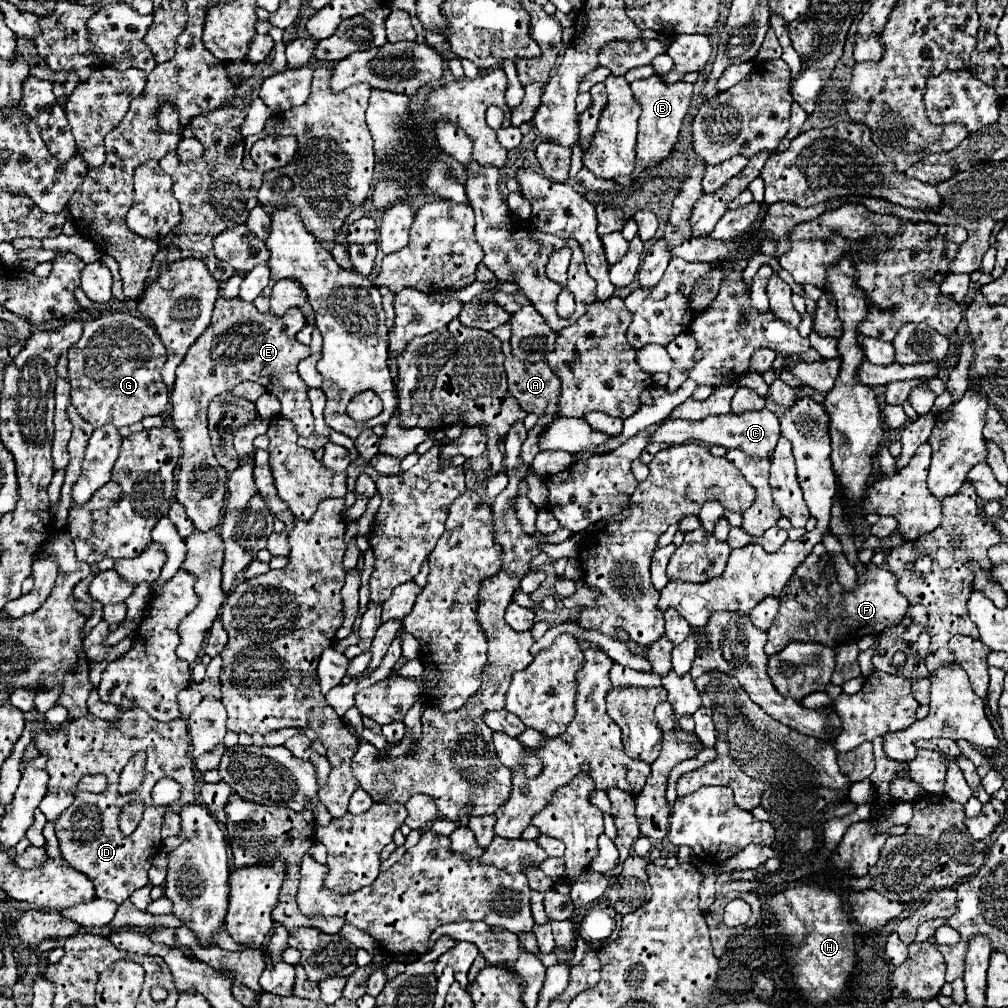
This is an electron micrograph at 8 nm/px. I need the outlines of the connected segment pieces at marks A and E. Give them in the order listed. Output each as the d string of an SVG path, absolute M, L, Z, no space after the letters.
M503 343L505 371L509 379L509 393L519 401L525 413L557 415L557 401L561 395L561 379L545 365L519 361L511 353L511 345Z
M219 297L207 331L189 347L185 359L177 367L177 379L171 391L173 425L183 443L183 455L177 475L175 499L185 507L187 515L199 531L209 531L223 521L221 509L225 507L225 483L227 471L217 463L209 429L207 429L207 405L213 397L231 391L237 383L253 381L281 397L281 415L291 419L301 437L313 433L311 401L307 397L307 385L297 373L297 363L309 357L309 347L297 341L297 333L305 327L301 309L289 309L283 317L273 313L259 313L253 303L241 299Z

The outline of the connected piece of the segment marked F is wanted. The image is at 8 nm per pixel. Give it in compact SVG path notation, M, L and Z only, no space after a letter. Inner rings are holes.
M817 545L811 555L795 569L793 577L785 585L779 601L781 609L773 619L773 625L767 631L765 653L773 655L781 651L791 641L815 641L828 647L835 647L845 641L855 641L863 635L879 635L891 625L901 623L909 601L897 591L899 577L887 569L867 567L867 573L859 577L859 585L851 593L843 593L841 587L829 587L829 579L823 577L823 567L829 563L829 553L823 545ZM825 605L827 613L819 613L819 607Z

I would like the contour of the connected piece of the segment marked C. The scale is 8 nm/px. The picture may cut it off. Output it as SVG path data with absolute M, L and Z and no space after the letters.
M761 409L761 411L749 411L743 415L717 415L717 417L705 417L701 421L689 421L689 419L665 419L657 425L653 431L651 443L663 443L663 445L681 445L687 441L701 441L705 445L723 445L725 449L741 449L745 455L769 459L775 451L777 439L779 439L779 419L775 413Z

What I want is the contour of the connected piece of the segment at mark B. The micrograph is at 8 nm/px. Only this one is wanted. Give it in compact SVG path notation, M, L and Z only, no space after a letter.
M651 75L649 79L633 81L631 91L633 91L635 101L641 105L639 135L637 135L637 147L635 147L637 165L635 165L635 171L631 175L621 175L621 177L615 179L621 185L629 185L629 181L637 179L647 165L653 165L653 163L665 159L671 153L671 149L677 141L677 135L679 135L679 129L681 129L681 121L683 121L683 117L689 109L689 99L691 99L691 93L693 93L693 85L689 85L689 83L667 85L667 83L663 83L663 79L659 75Z

